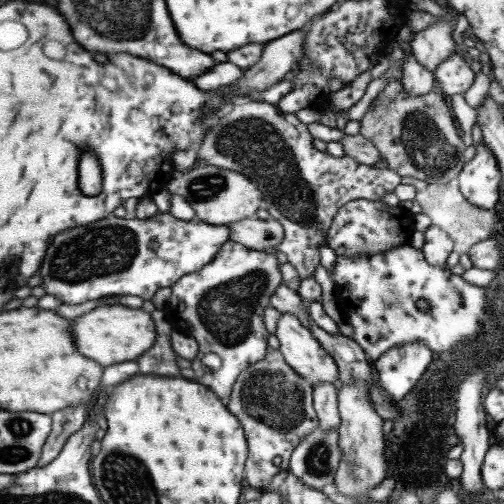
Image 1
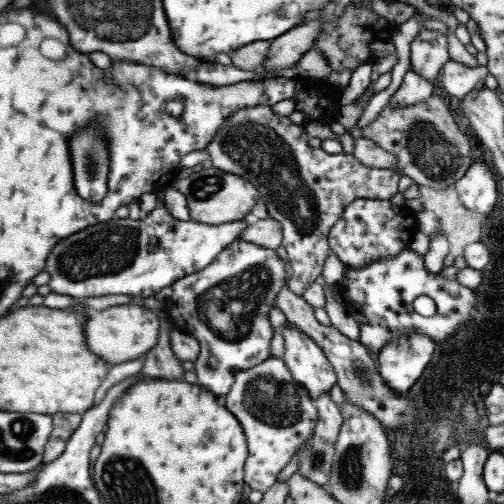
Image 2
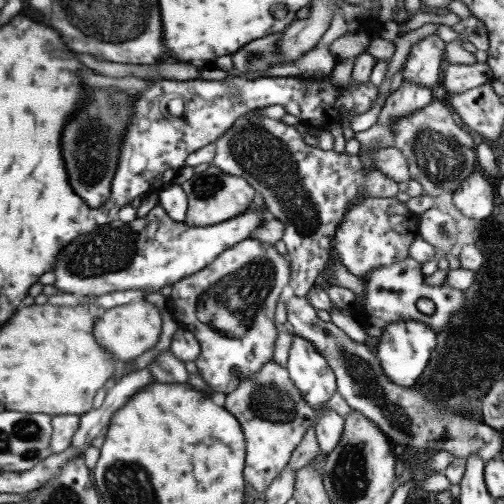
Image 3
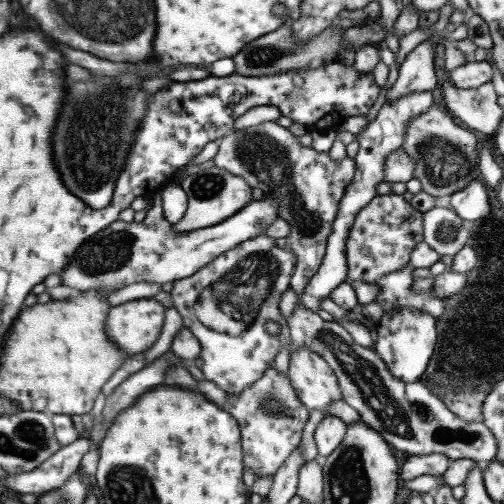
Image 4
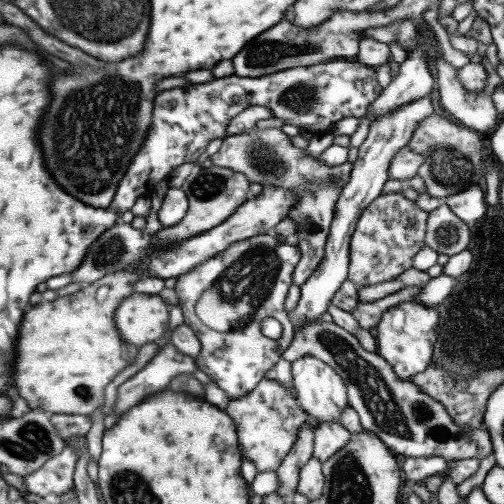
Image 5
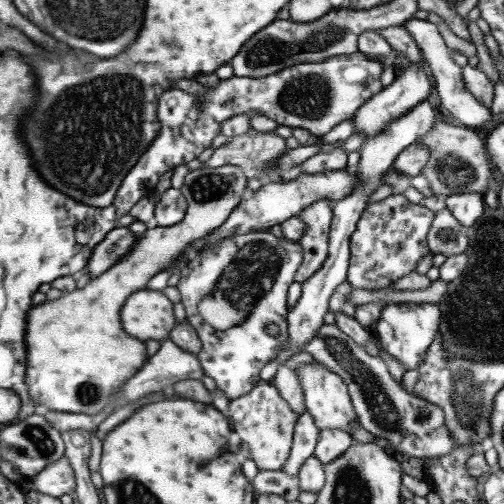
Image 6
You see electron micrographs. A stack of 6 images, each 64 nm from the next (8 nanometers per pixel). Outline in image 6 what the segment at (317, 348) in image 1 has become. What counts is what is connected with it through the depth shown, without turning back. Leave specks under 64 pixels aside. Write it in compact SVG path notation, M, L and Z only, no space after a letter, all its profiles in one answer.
M315 362L315 364L299 364L299 368L295 370L297 376L301 378L301 386L305 390L305 412L315 416L317 428L323 430L341 430L341 432L355 432L355 430L363 430L361 422L359 422L359 414L355 412L351 394L349 394L349 386L343 382L343 378L339 374L335 374L333 370L329 370L327 366Z

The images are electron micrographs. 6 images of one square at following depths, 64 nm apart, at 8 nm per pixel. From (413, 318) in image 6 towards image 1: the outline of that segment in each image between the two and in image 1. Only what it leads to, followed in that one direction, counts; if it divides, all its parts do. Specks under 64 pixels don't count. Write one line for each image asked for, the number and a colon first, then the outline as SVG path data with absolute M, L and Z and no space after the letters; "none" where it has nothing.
1: M413 342L383 354L383 358L375 362L373 372L387 396L391 396L395 402L403 402L403 398L407 398L427 374L433 360L435 356L427 342Z
2: M411 332L409 336L387 344L383 352L377 354L385 384L397 396L407 396L431 366L435 348L437 344L431 340L431 336L417 332Z
3: M401 322L401 324L387 326L385 330L381 330L381 334L385 334L385 336L379 342L379 346L375 348L375 354L381 360L385 374L397 386L413 388L419 382L419 378L423 378L427 366L431 366L431 354L437 346L435 330L427 322Z
4: M401 310L397 314L385 316L377 324L373 334L375 334L375 350L381 354L383 362L389 366L395 378L399 378L405 384L423 380L427 368L431 366L431 358L437 344L437 320L431 312Z
5: M403 302L399 306L393 306L385 312L385 318L375 328L375 340L377 340L377 352L393 366L395 374L403 382L415 380L419 374L423 374L431 366L437 332L439 328L439 312L435 308L417 304L417 302Z

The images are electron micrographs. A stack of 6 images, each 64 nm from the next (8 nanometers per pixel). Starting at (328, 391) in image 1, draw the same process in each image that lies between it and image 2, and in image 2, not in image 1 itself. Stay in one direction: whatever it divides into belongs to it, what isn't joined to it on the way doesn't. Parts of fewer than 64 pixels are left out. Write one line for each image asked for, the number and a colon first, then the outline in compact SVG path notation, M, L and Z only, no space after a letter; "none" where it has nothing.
2: M331 392L321 396L319 400L315 400L317 410L319 410L319 420L317 420L317 428L315 428L315 436L327 444L337 446L345 416L341 412L341 408L331 400Z

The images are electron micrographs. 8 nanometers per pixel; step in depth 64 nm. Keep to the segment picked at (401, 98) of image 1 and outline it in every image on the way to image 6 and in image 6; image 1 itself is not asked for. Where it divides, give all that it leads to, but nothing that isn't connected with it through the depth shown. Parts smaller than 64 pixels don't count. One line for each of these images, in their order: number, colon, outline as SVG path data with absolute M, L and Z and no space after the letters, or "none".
2: M435 94L429 100L411 106L393 106L389 102L379 118L363 132L365 138L375 140L379 146L397 156L397 172L409 176L419 186L443 190L465 176L471 166L469 152L475 148L475 140L469 132L459 130L453 114L453 106Z
3: M433 100L427 108L397 120L395 132L397 140L393 148L403 150L413 180L421 182L425 192L431 196L457 190L475 170L479 170L475 144L469 130L457 126L457 122L451 118L451 108L443 100Z
4: M431 106L427 114L411 122L403 146L403 150L407 150L409 156L417 160L415 176L423 184L423 190L429 192L433 198L449 198L469 186L469 182L481 180L477 148L479 140L475 138L475 134L471 134L471 130L467 128L463 130L461 126L455 126L447 112L439 110L437 106Z
5: M431 114L425 122L421 122L419 130L415 132L415 138L409 144L415 152L425 156L425 164L419 168L419 176L425 180L427 192L433 198L447 198L453 194L461 194L473 184L483 186L485 170L481 168L481 134L451 124L449 120Z
6: M435 120L433 130L415 144L425 144L427 148L431 148L431 158L423 176L429 180L435 196L439 194L453 196L453 194L465 194L465 192L487 194L487 188L489 184L493 184L493 180L491 180L491 170L485 156L485 142L477 130L459 128L459 126L443 124L441 120Z

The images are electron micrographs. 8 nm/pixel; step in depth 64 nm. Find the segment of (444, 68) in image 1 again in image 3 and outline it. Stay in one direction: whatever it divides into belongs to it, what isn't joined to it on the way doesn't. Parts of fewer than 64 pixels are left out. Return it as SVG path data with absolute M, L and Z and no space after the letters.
M449 64L447 70L443 72L445 76L441 78L445 92L447 94L461 94L469 88L477 88L493 78L493 72L489 64L471 64L471 66L459 66L459 64Z

